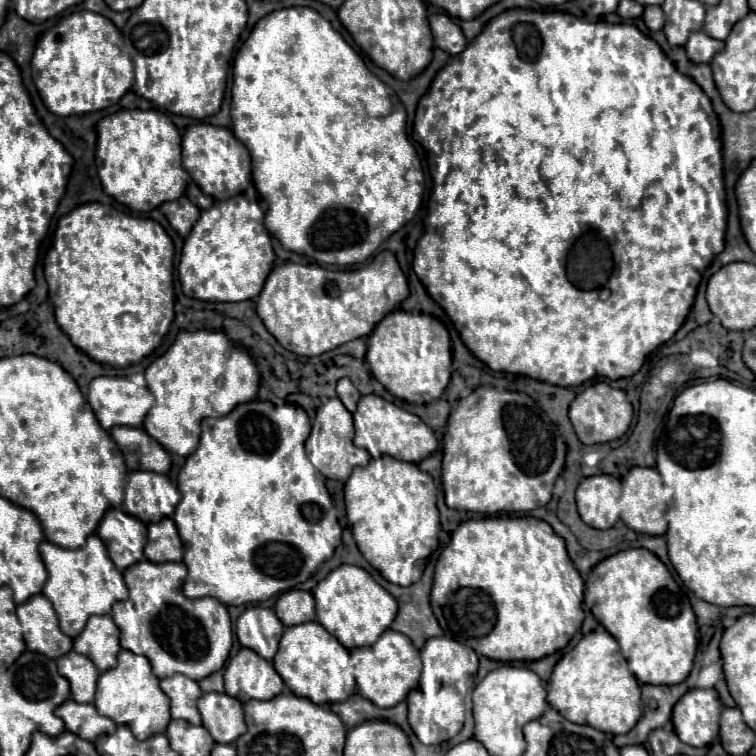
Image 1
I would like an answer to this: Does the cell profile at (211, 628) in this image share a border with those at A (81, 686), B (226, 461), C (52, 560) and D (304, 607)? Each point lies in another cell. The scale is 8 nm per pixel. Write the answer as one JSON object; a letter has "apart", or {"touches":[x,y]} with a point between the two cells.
{"A":"apart","B":{"touches":[197,597]},"C":{"touches":[125,584]},"D":"apart"}

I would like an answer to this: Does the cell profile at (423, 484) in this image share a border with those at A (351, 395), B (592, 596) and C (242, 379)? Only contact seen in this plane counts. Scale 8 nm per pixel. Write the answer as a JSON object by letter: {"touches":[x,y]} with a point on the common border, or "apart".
{"A":"apart","B":"apart","C":"apart"}

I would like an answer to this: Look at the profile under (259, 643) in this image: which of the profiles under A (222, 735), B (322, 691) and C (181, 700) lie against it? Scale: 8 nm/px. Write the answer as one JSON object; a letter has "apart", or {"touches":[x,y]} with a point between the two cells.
{"A":"apart","B":{"touches":[278,643]},"C":"apart"}

